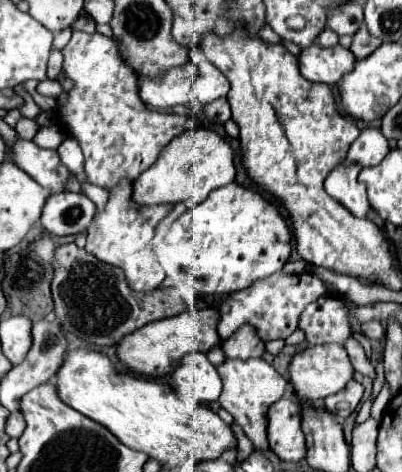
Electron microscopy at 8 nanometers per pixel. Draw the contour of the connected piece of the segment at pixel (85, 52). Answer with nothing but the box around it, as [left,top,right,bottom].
[57,31,197,189]

